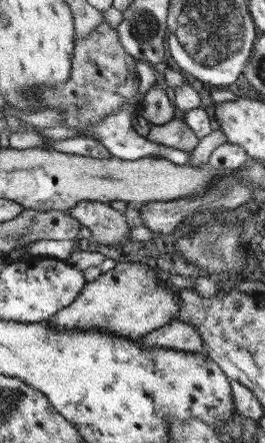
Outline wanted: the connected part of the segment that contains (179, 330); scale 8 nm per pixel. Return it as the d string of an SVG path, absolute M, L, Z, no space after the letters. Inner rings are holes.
M177 319L141 336L137 342L139 342L143 348L172 348L174 350L184 350L186 353L202 353L203 349L203 342L196 327L193 326L193 324L187 324L187 322L182 322Z

